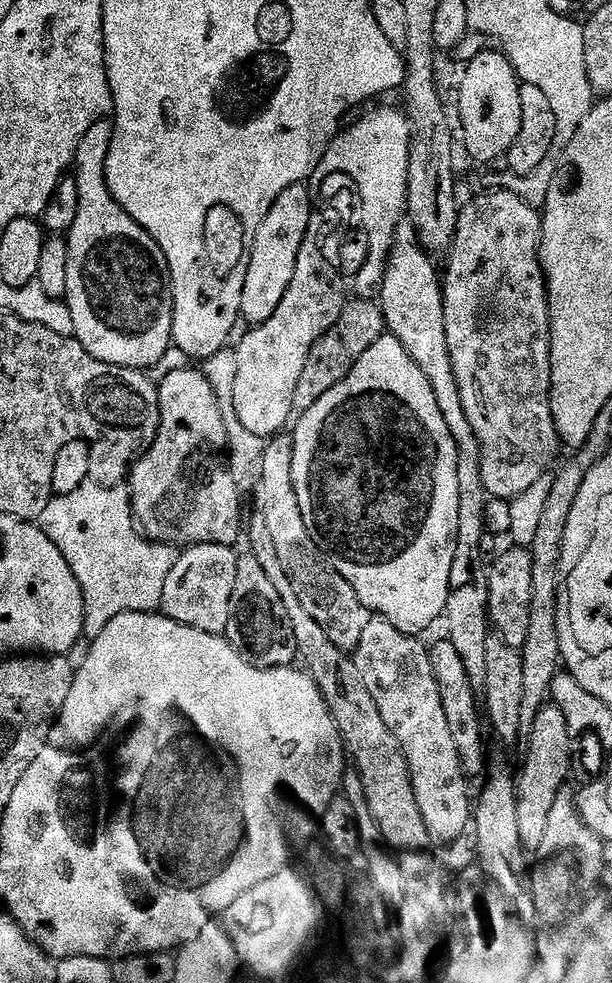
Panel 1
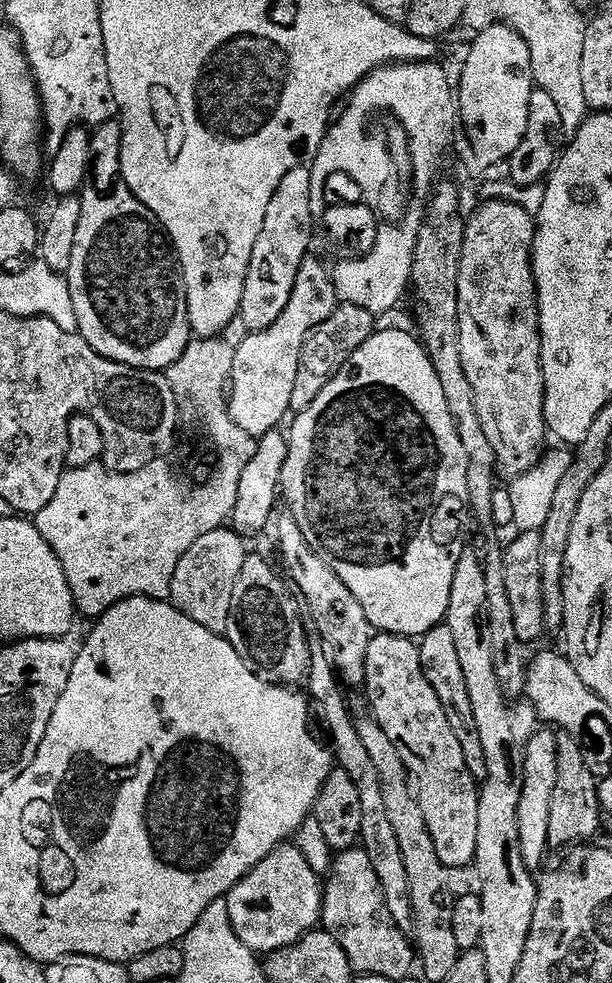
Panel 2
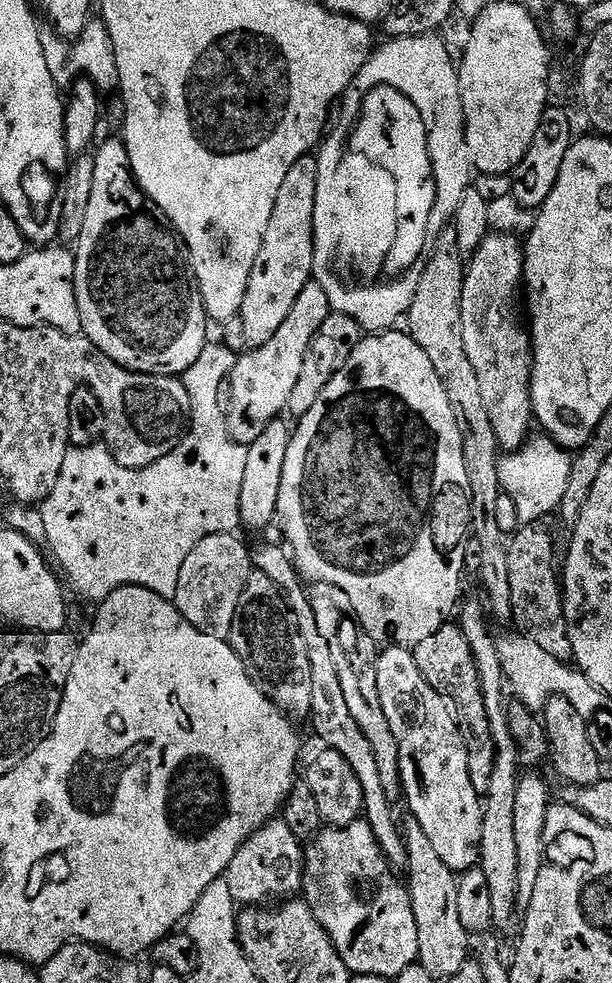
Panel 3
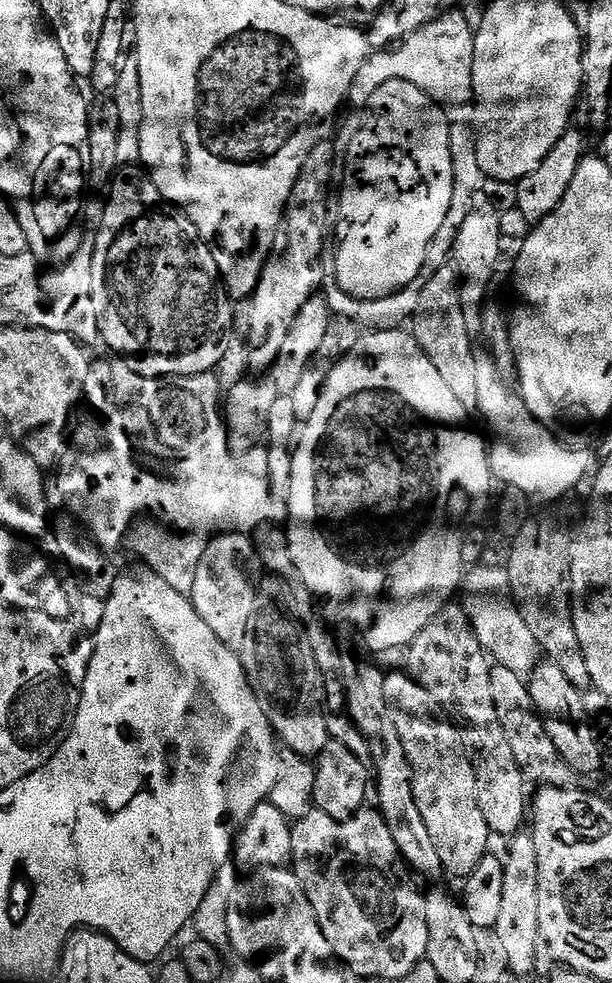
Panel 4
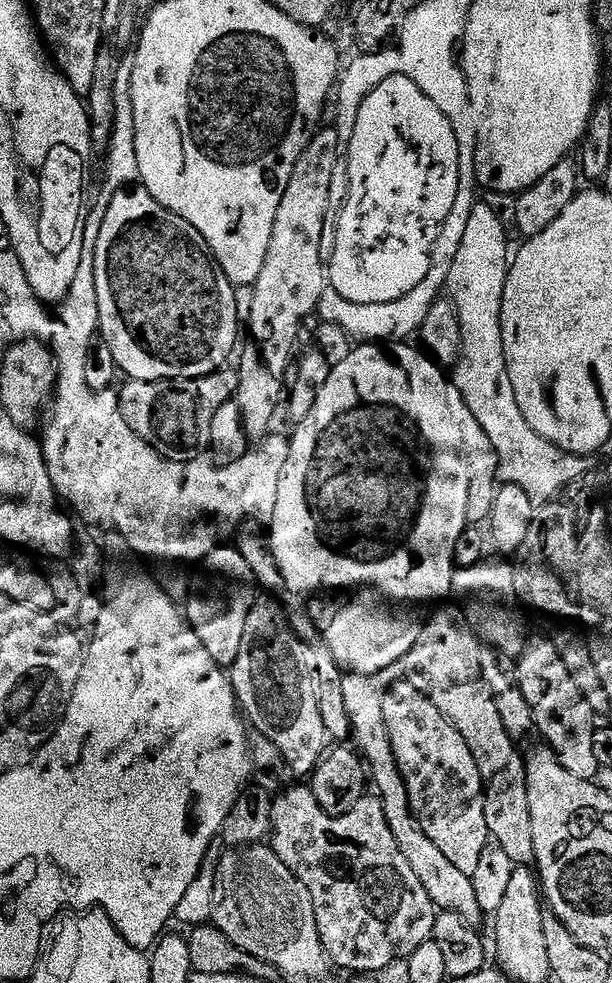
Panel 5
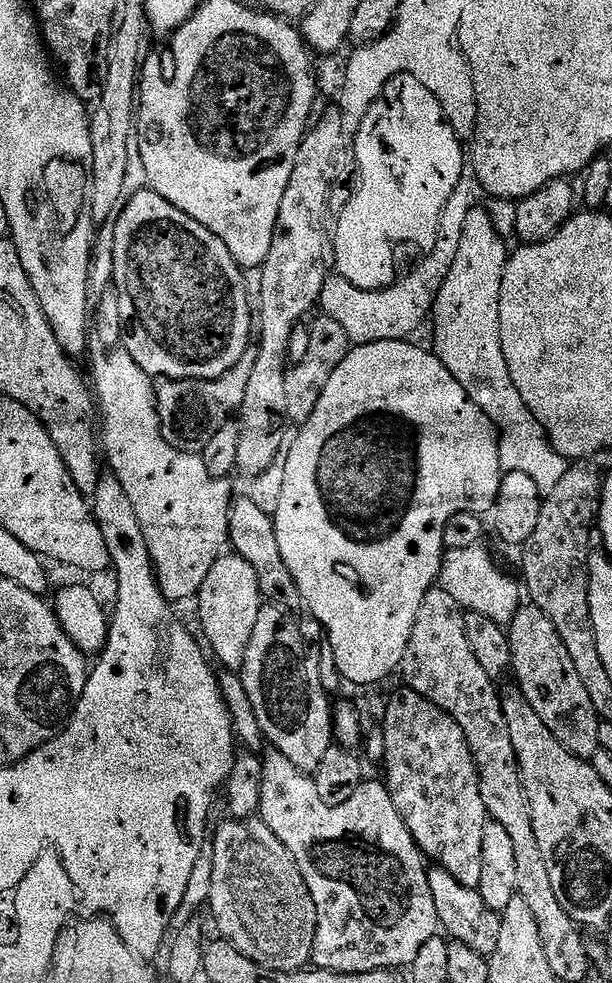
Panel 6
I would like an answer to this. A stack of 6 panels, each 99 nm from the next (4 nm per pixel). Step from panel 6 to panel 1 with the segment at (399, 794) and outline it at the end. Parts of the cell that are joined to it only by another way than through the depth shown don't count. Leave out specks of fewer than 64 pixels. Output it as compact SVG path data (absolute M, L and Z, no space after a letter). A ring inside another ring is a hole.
M372 618L369 619L366 628L362 630L362 638L356 647L354 659L359 673L362 674L363 681L366 682L367 689L370 690L371 695L374 697L375 705L378 706L379 713L382 714L383 721L390 726L390 730L393 731L394 737L397 739L397 742L400 743L401 750L404 751L406 762L409 766L409 774L412 776L415 797L418 800L418 807L422 812L422 818L425 819L426 828L429 830L429 834L432 835L433 841L435 841L437 845L448 844L451 840L458 839L467 828L469 831L470 825L474 820L474 796L473 793L472 796L468 793L467 778L469 779L469 777L466 775L466 769L462 762L462 758L460 757L458 742L454 740L454 734L450 732L450 722L446 720L446 710L442 710L442 694L438 694L438 682L434 678L434 666L428 657L429 649L427 647L423 648L416 640L419 639L417 639L415 635L398 630L390 621L383 618Z

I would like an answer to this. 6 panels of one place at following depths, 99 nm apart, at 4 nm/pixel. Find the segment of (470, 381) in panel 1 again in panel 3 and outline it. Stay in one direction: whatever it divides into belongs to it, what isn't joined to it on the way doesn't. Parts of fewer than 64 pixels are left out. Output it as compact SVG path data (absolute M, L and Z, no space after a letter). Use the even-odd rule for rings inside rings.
M489 231L489 234L478 246L476 252L471 253L470 259L467 261L464 270L464 285L462 286L462 342L466 342L466 358L470 358L470 366L474 366L474 374L478 374L478 386L482 386L482 402L486 402L486 410L490 414L490 422L494 426L494 434L498 438L501 449L504 450L516 450L521 447L529 439L530 433L528 433L528 427L534 424L534 409L532 406L532 337L529 329L526 327L525 317L522 315L522 285L524 282L524 244L522 243L519 235L510 232L493 232Z

